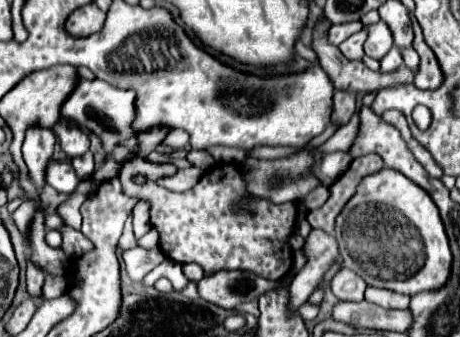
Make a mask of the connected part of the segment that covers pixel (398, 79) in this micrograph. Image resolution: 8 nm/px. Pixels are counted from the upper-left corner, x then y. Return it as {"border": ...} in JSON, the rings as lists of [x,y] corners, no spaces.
{"border":[[[326,16],[320,18],[320,22],[316,24],[314,28],[314,36],[312,36],[312,50],[316,52],[318,56],[318,62],[322,66],[322,70],[328,74],[328,78],[332,80],[334,88],[336,90],[348,90],[348,92],[364,92],[364,94],[370,94],[370,92],[380,92],[384,88],[392,88],[392,86],[406,86],[406,84],[412,84],[414,82],[414,74],[402,66],[400,70],[396,72],[388,72],[388,74],[382,74],[382,72],[372,72],[364,66],[364,62],[350,62],[348,58],[344,58],[344,54],[338,50],[338,46],[330,44],[328,42],[328,30],[330,30],[330,22],[326,20]]]}

